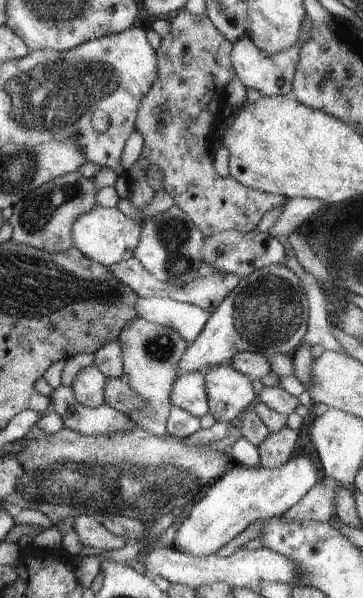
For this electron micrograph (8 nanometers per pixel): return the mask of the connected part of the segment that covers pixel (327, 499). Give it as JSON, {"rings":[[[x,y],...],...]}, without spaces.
{"rings":[[[325,476],[323,481],[316,485],[291,509],[282,516],[285,521],[315,520],[321,523],[335,518],[335,491],[339,487],[345,487],[343,483]]]}

